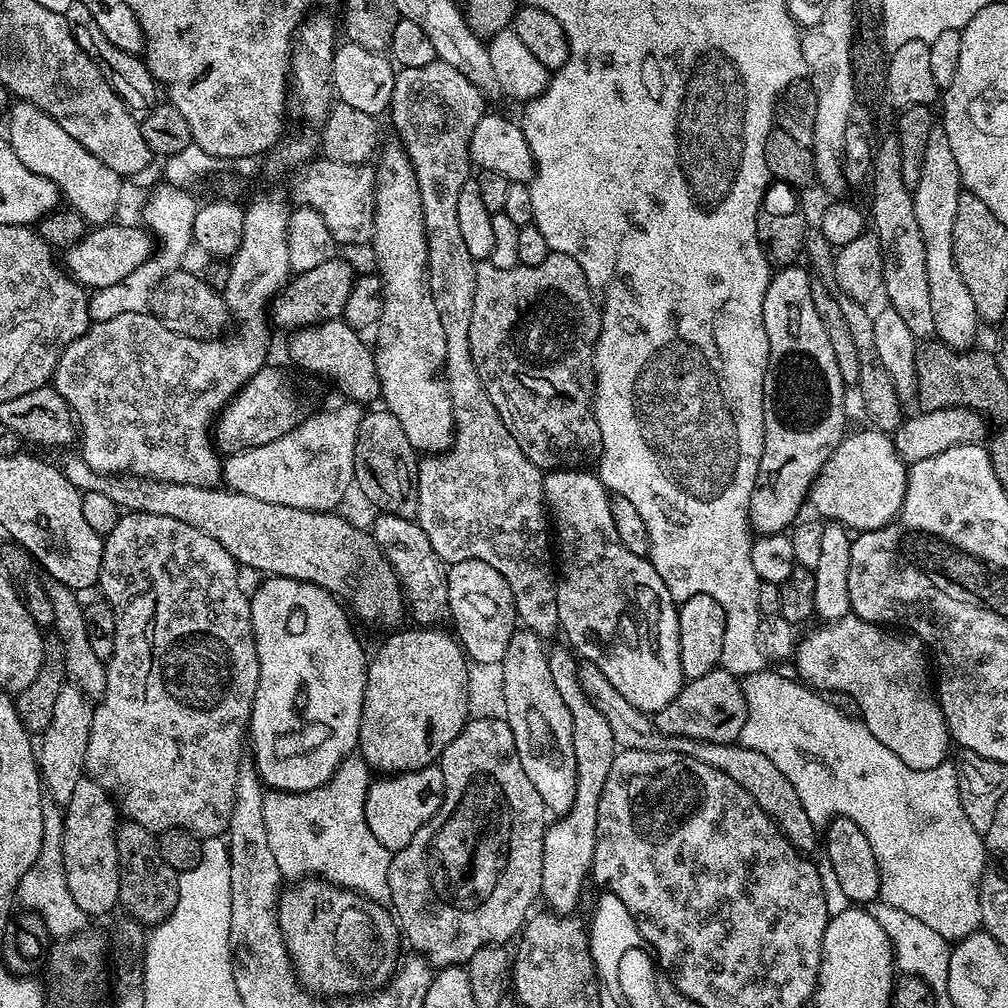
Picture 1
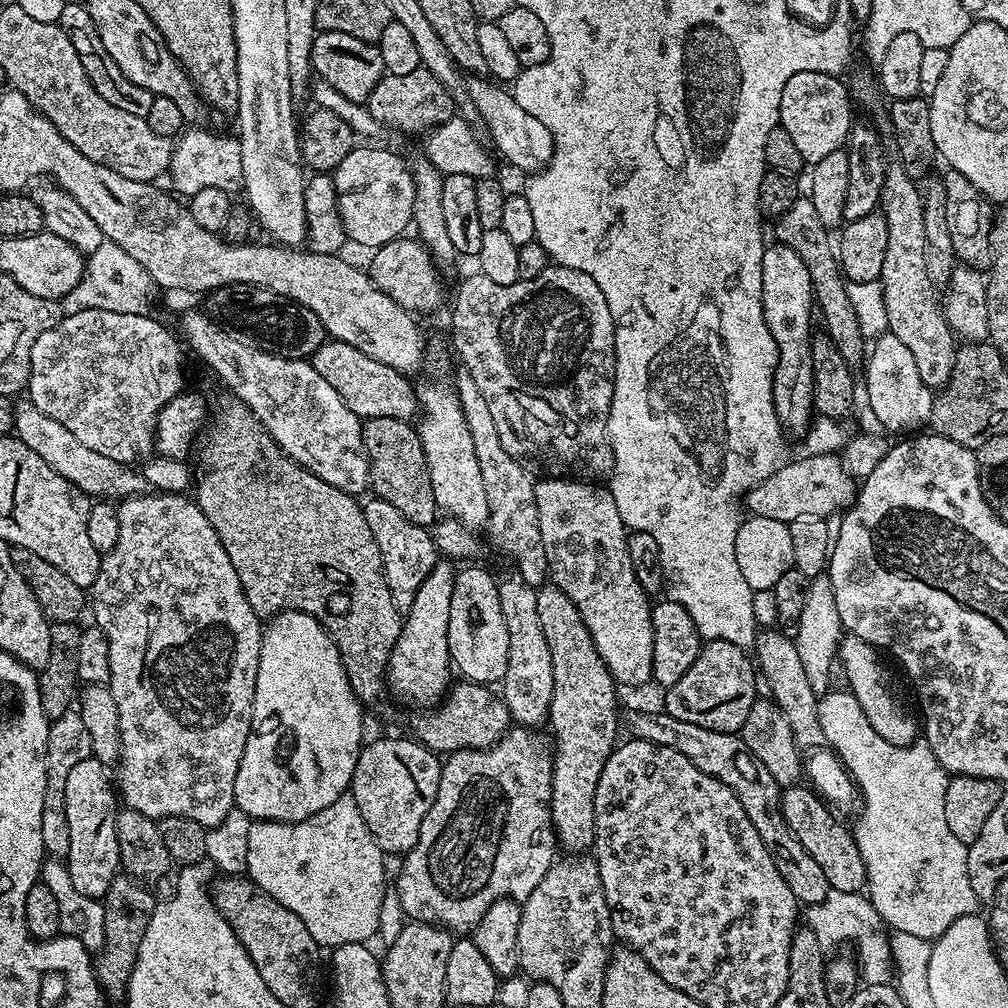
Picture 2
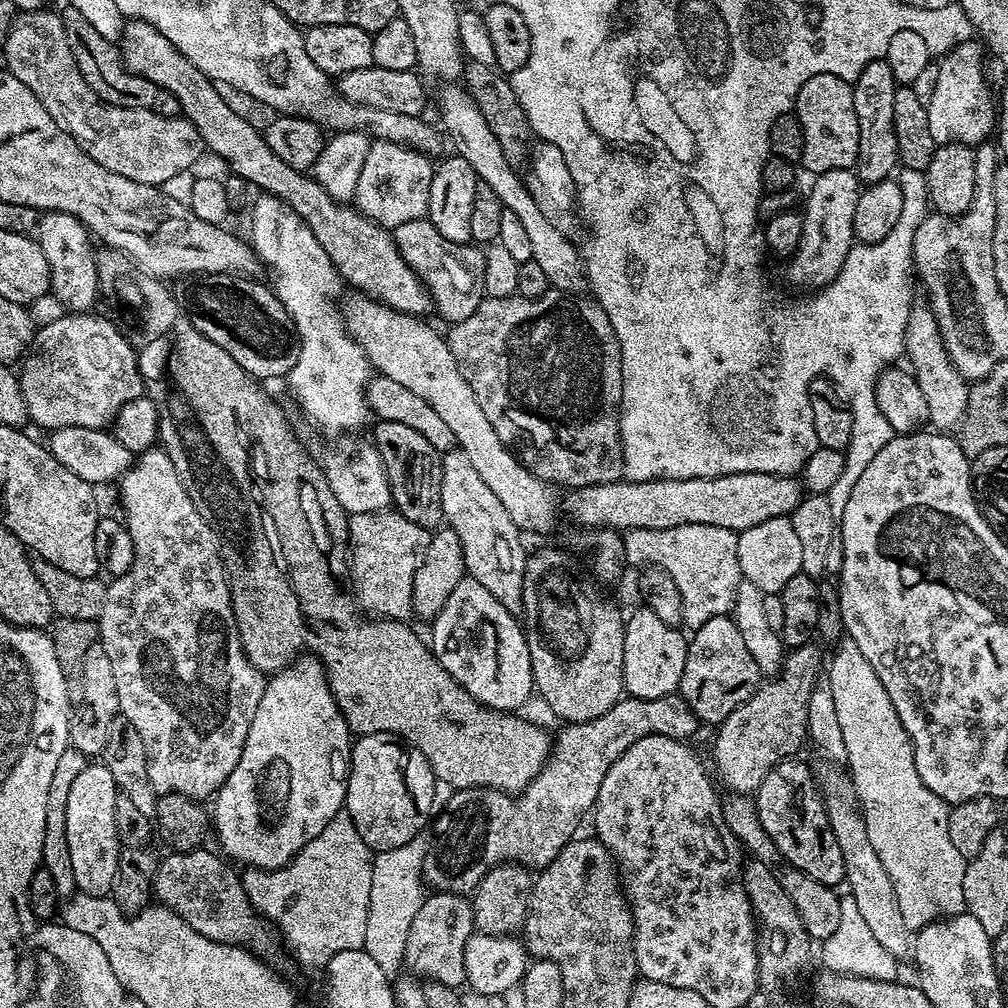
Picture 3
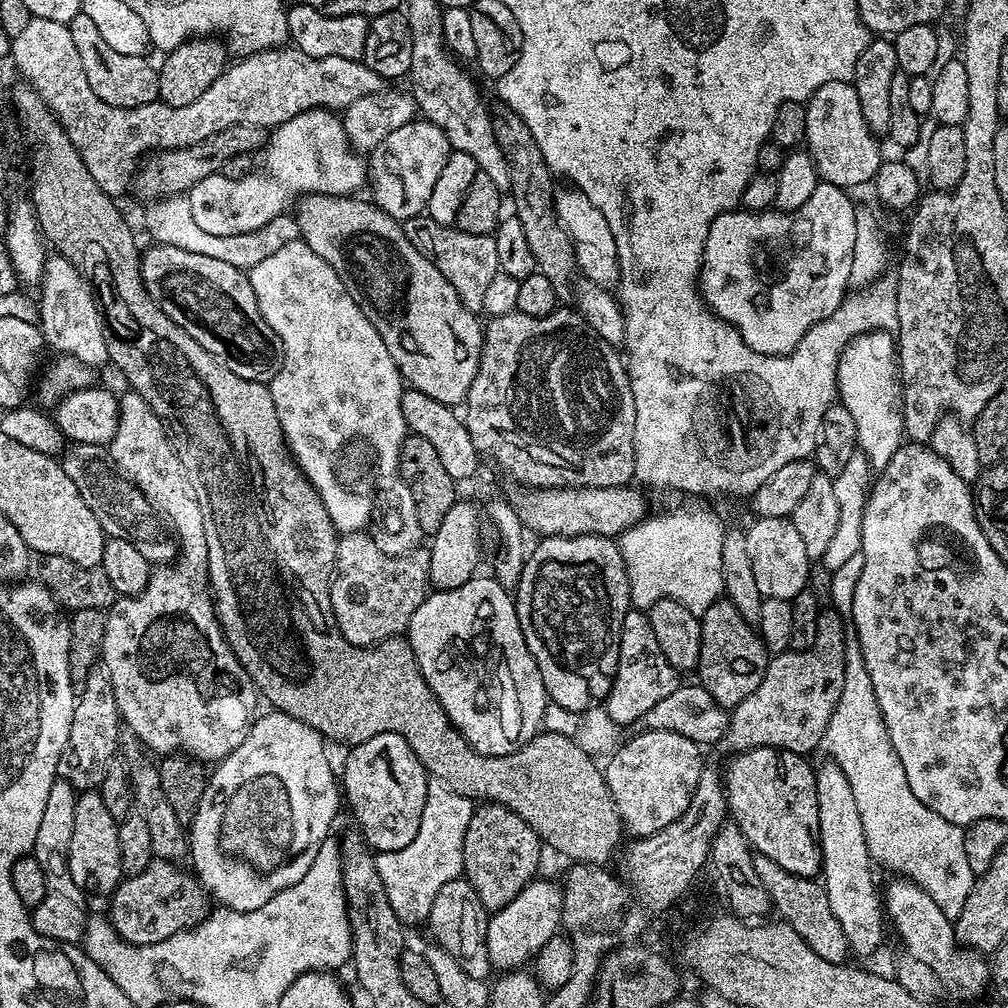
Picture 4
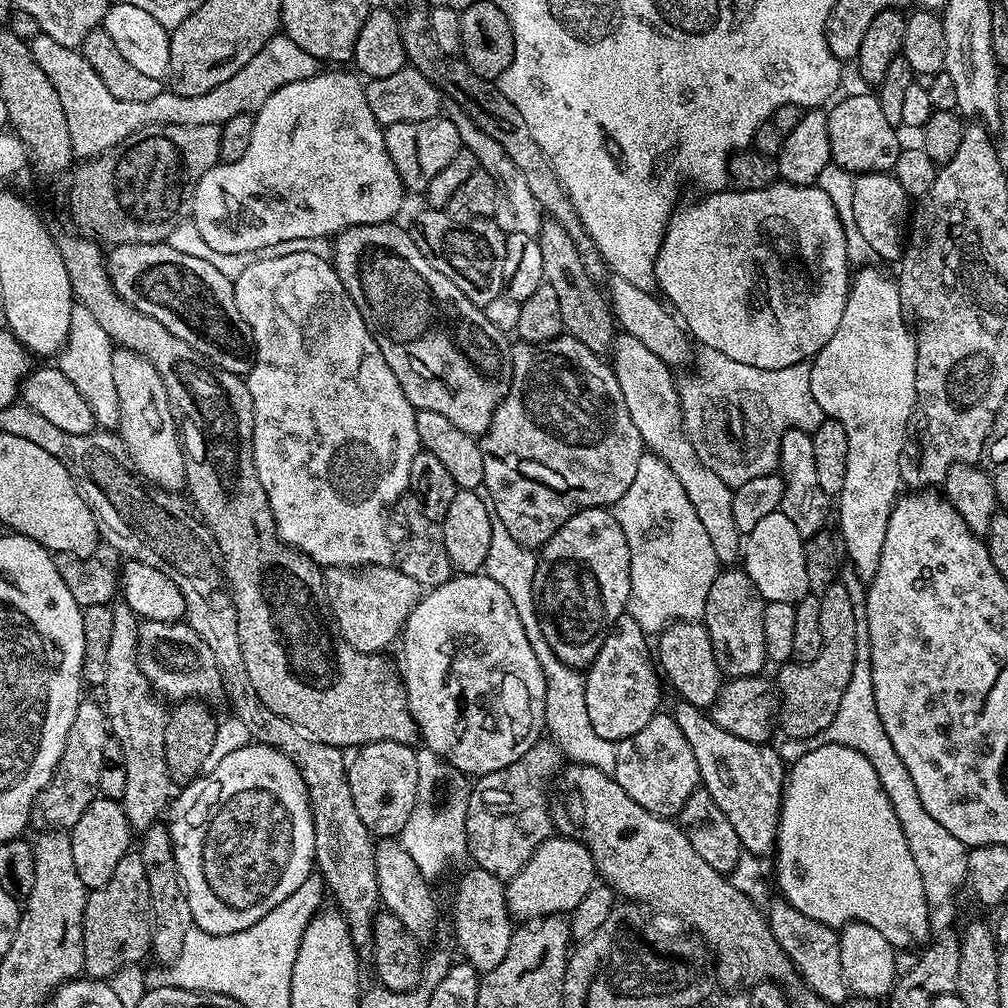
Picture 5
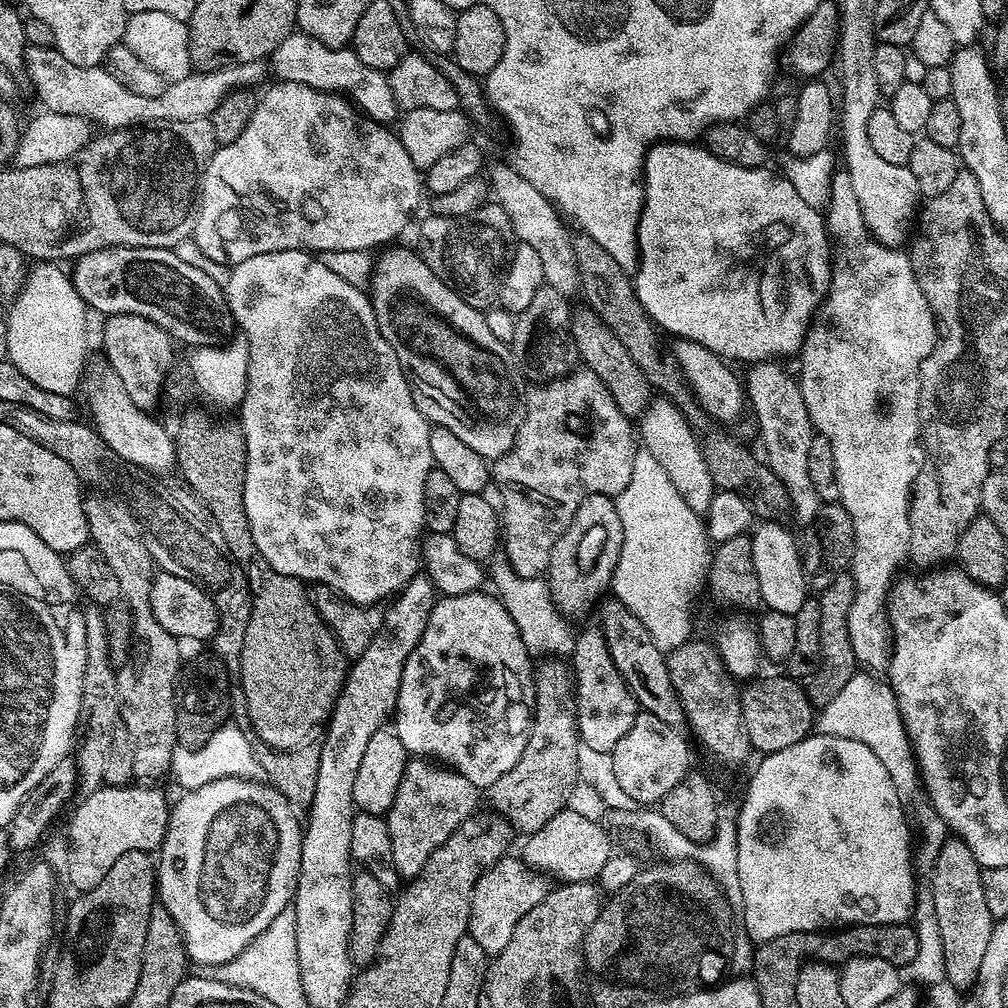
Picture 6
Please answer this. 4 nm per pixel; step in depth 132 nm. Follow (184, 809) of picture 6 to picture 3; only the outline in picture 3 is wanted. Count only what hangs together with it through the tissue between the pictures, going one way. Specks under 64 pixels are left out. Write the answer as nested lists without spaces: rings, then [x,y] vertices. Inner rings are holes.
[[[301,655],[293,660],[288,667],[275,673],[264,685],[262,702],[258,702],[258,714],[254,718],[254,722],[250,722],[250,734],[246,734],[246,746],[242,746],[242,758],[238,762],[238,766],[234,766],[234,774],[230,774],[230,778],[226,778],[226,782],[214,797],[216,812],[214,808],[210,820],[214,825],[214,836],[220,839],[220,844],[224,847],[223,855],[229,861],[235,862],[237,865],[242,864],[240,866],[247,866],[249,869],[273,870],[288,866],[295,856],[308,847],[308,843],[314,838],[318,838],[318,834],[322,834],[322,830],[326,830],[329,822],[344,808],[344,795],[348,785],[348,766],[352,762],[353,743],[353,733],[349,732],[346,718],[340,713],[340,707],[336,705],[336,699],[328,685],[328,675],[324,673],[323,664],[315,656]]]

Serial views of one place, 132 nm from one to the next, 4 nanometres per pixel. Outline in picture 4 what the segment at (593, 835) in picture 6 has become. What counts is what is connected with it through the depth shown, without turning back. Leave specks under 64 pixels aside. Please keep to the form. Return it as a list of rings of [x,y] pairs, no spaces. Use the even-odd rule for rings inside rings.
[[[537,878],[531,880],[520,891],[518,898],[502,910],[491,913],[488,917],[486,942],[488,943],[488,957],[496,970],[520,970],[524,964],[533,959],[552,936],[557,935],[562,928],[562,909],[564,907],[564,890],[559,883],[552,880]]]

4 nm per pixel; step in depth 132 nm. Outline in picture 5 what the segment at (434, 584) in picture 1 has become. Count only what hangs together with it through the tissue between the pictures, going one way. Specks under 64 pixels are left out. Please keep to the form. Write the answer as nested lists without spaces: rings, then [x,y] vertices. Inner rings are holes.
[[[368,566],[363,570],[350,568],[329,568],[324,572],[324,589],[328,599],[327,611],[338,629],[345,644],[359,652],[380,654],[392,639],[399,637],[404,630],[404,623],[410,618],[416,603],[420,601],[422,589],[414,578],[402,574],[396,566]]]

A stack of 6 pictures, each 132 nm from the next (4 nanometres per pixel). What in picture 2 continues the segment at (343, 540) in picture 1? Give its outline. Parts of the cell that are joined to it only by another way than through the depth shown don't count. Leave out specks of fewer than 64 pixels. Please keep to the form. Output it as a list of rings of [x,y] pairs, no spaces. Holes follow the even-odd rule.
[[[28,398],[20,399],[14,404],[14,435],[26,442],[26,446],[30,446],[30,450],[34,450],[34,454],[38,454],[38,458],[50,466],[50,470],[62,474],[66,482],[78,486],[78,490],[90,498],[115,498],[117,501],[127,500],[129,496],[143,496],[149,491],[150,485],[144,480],[143,471],[119,464],[113,458],[90,450],[85,443],[78,442],[61,423],[42,414]]]

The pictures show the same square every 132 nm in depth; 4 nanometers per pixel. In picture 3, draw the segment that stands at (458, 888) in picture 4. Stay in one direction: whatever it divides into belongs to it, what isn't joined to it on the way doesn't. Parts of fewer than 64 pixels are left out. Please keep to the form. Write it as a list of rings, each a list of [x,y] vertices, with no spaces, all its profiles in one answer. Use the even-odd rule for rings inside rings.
[[[437,891],[425,895],[407,935],[404,956],[407,971],[421,981],[459,989],[466,981],[466,942],[473,931],[472,901],[467,895]]]

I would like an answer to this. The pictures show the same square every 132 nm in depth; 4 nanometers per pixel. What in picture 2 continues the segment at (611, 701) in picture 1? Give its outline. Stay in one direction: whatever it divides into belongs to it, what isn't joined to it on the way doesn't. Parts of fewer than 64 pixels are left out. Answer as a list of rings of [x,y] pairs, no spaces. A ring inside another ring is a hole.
[[[661,711],[660,716],[651,716],[648,712],[632,712],[628,716],[629,737],[654,742],[658,746],[666,746],[670,750],[678,750],[702,774],[710,774],[710,778],[718,778],[742,802],[742,810],[746,810],[746,818],[754,822],[754,830],[758,830],[758,838],[766,842],[782,878],[794,890],[797,901],[801,905],[809,906],[820,903],[827,896],[829,890],[828,879],[822,866],[802,850],[802,842],[792,832],[788,819],[784,816],[784,807],[780,801],[782,787],[775,780],[770,770],[758,757],[747,748],[747,744],[734,732],[719,732],[718,730],[706,730],[706,726],[694,726],[691,722],[682,722],[678,718],[670,718],[670,714]]]

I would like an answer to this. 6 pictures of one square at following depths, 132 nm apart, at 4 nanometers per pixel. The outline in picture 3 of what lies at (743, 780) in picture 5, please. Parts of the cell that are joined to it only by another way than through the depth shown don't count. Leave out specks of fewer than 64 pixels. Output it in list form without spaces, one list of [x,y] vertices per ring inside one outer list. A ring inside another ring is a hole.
[[[789,758],[781,764],[775,764],[756,788],[754,799],[762,830],[770,834],[770,842],[778,846],[787,863],[828,888],[845,883],[842,849],[838,847],[838,838],[834,838],[834,830],[830,830],[824,796],[816,789],[811,770],[800,758]]]

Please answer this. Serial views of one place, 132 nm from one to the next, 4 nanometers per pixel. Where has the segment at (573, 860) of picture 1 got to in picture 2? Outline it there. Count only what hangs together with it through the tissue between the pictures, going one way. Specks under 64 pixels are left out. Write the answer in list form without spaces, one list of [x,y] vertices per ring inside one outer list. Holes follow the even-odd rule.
[[[545,582],[536,588],[536,597],[538,598],[538,618],[542,618],[542,634],[546,634],[546,646],[550,646],[550,666],[554,666],[554,694],[552,695],[547,718],[547,723],[552,724],[552,732],[556,735],[556,748],[554,744],[554,755],[552,757],[552,797],[550,798],[552,828],[556,832],[556,838],[561,849],[567,850],[572,854],[580,854],[585,850],[591,849],[596,842],[594,794],[598,790],[598,778],[602,778],[602,770],[606,766],[613,748],[618,743],[618,737],[616,737],[616,691],[618,691],[618,685],[612,679],[606,662],[602,662],[602,658],[594,646],[594,638],[590,638],[590,630],[586,630],[586,626],[582,622],[582,614],[578,614],[578,608],[574,606],[574,602],[570,602],[570,598],[566,598],[563,590],[554,583]]]

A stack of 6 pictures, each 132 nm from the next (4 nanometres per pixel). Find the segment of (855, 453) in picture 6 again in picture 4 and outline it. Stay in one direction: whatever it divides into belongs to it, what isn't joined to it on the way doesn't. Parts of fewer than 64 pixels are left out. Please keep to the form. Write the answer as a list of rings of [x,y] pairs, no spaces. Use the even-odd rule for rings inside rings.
[[[882,331],[855,336],[840,355],[836,390],[839,403],[854,418],[859,451],[868,459],[872,470],[885,468],[905,439],[898,346],[893,337]]]

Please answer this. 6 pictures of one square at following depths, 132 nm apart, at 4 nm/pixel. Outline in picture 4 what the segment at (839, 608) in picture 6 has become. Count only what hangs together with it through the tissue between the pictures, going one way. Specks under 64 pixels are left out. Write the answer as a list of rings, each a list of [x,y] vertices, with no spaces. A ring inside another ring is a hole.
[[[821,607],[814,646],[805,652],[778,652],[769,659],[758,690],[731,709],[728,733],[722,741],[729,753],[746,752],[749,748],[781,748],[809,754],[825,743],[834,706],[842,698],[842,682],[846,682],[845,627],[845,617],[839,616],[835,608]]]

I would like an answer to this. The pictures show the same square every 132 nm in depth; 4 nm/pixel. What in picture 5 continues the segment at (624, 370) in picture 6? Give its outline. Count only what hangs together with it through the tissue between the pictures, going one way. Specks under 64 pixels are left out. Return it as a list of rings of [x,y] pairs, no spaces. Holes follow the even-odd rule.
[[[548,218],[541,223],[536,241],[542,248],[544,283],[554,286],[558,294],[558,310],[562,313],[564,332],[578,338],[582,346],[590,346],[590,350],[607,353],[618,335],[618,325],[601,285],[586,274],[586,266],[574,246],[574,240],[566,234],[566,230],[562,230],[562,226],[558,226],[558,222]]]

